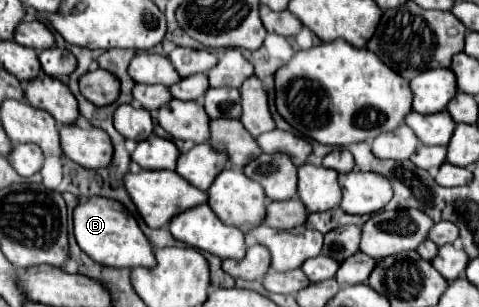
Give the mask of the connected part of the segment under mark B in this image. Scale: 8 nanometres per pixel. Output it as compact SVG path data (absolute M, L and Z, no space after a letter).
M91 197L89 201L77 205L73 213L73 223L75 223L75 239L79 247L85 253L89 253L93 261L101 261L101 265L113 265L125 269L133 269L137 265L151 269L153 265L157 265L149 239L139 229L137 219L119 201L109 201L105 197Z

